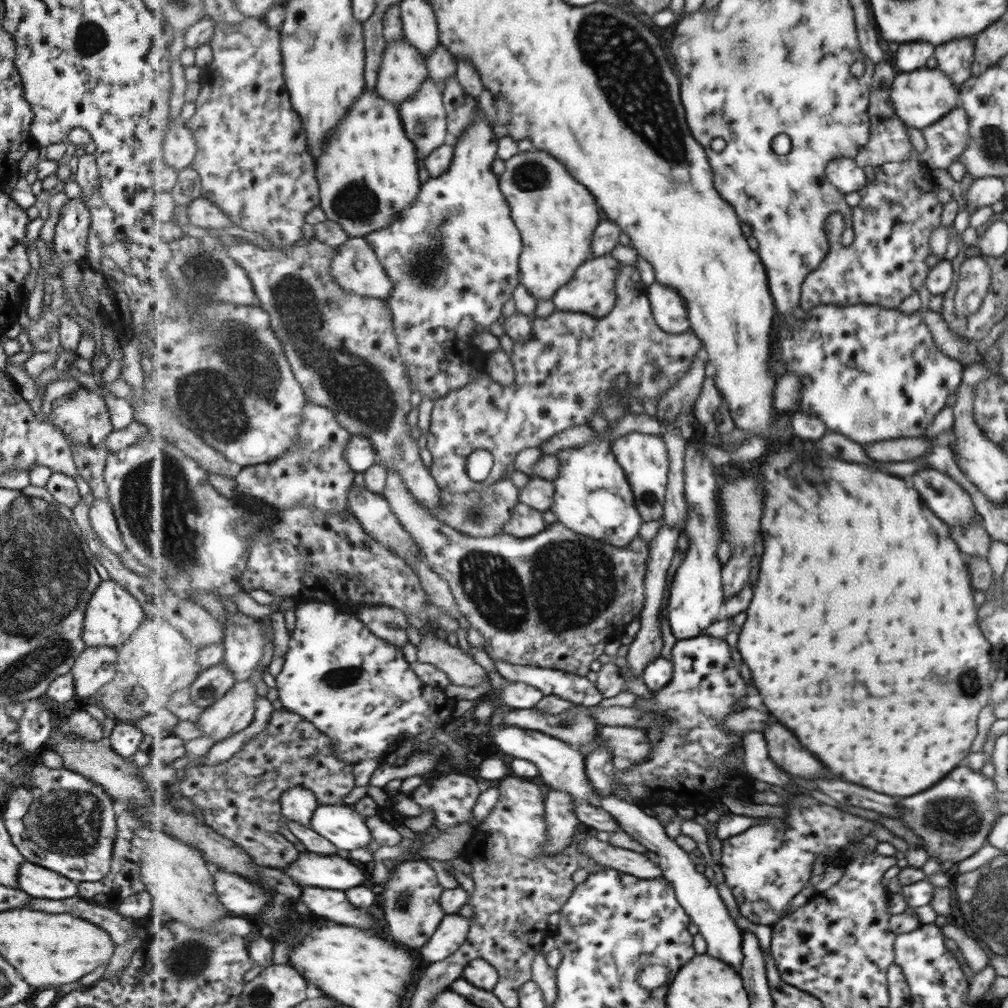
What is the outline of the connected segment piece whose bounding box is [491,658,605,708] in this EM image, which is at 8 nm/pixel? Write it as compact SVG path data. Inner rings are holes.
M494 658L491 660L495 669L505 679L526 682L539 688L545 696L560 696L565 700L572 700L575 705L587 708L599 706L605 700L603 694L595 687L595 683L587 680L587 677L564 670L529 665L521 666Z

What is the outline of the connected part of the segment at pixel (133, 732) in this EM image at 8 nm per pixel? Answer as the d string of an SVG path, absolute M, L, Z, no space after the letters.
M118 722L108 736L107 745L119 756L141 758L146 742L142 732L132 722Z

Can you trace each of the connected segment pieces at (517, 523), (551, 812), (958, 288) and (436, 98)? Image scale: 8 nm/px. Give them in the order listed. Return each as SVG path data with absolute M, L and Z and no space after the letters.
M520 503L514 509L512 520L504 526L504 533L511 534L517 538L535 536L548 527L544 513L532 506Z
M551 789L546 802L546 818L551 837L545 848L547 855L557 855L568 850L573 837L582 828L574 811L575 803L577 800L572 794Z
M982 257L966 258L957 269L954 278L954 311L960 320L977 312L980 302L987 292L989 268Z
M431 78L424 82L420 92L403 102L399 109L408 137L416 144L419 159L426 160L450 141L443 87Z

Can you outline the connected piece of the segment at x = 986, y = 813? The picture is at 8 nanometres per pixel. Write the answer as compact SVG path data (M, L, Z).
M957 766L957 770L953 770L945 782L937 782L933 790L925 790L925 794L915 794L913 798L901 798L901 822L921 839L922 850L928 857L958 864L988 841L989 831L999 818L999 814L993 812L997 804L995 792L996 784L991 777L986 778L968 766Z

